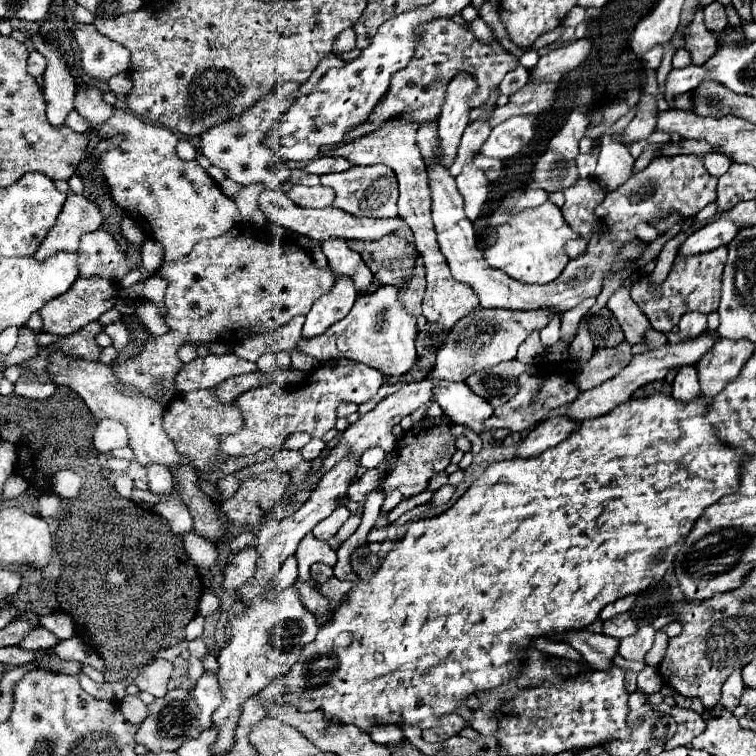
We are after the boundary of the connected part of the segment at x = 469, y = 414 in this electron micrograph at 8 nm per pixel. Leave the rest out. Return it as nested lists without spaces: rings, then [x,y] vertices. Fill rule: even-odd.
[[[437,381],[437,385],[433,385],[433,401],[439,403],[449,421],[467,425],[475,433],[481,433],[483,419],[493,413],[489,401],[477,397],[465,383]]]

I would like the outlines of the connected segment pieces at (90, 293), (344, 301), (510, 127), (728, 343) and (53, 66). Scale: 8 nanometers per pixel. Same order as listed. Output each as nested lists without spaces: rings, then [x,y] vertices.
[[[79,277],[64,294],[48,302],[39,311],[43,319],[43,331],[55,333],[55,335],[71,335],[83,329],[83,325],[97,321],[101,313],[111,309],[117,299],[117,287],[111,281],[105,281],[101,277]]]
[[[333,273],[333,277],[335,277],[333,287],[313,303],[313,307],[305,319],[305,325],[303,325],[305,337],[315,337],[315,335],[325,333],[329,329],[329,325],[343,319],[351,311],[355,299],[357,299],[355,285],[349,277],[335,275],[335,273]]]
[[[517,115],[493,127],[481,147],[481,153],[493,159],[509,159],[517,155],[535,135],[535,115]]]
[[[717,339],[715,345],[697,363],[701,393],[707,397],[715,397],[729,381],[737,377],[737,373],[753,353],[753,341]]]
[[[33,37],[35,49],[47,57],[47,69],[43,73],[45,79],[45,103],[47,103],[47,119],[53,127],[63,127],[65,117],[73,111],[75,99],[75,83],[73,77],[57,49],[43,41],[43,37]]]

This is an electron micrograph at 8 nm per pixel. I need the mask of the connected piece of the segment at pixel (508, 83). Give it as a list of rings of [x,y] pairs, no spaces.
[[[517,65],[515,69],[511,69],[511,71],[503,77],[499,89],[501,89],[503,95],[509,97],[509,95],[517,93],[521,87],[525,87],[525,83],[527,83],[527,69],[525,69],[523,65]]]

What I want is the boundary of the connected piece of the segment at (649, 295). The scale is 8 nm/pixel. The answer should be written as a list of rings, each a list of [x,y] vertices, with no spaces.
[[[727,247],[713,249],[709,253],[699,253],[697,257],[677,259],[669,277],[657,289],[649,287],[649,279],[641,277],[631,285],[631,297],[639,305],[639,309],[647,315],[649,323],[657,331],[671,331],[673,325],[679,323],[679,317],[689,311],[709,313],[717,311],[719,305],[719,289],[721,289],[721,273],[727,259]]]

